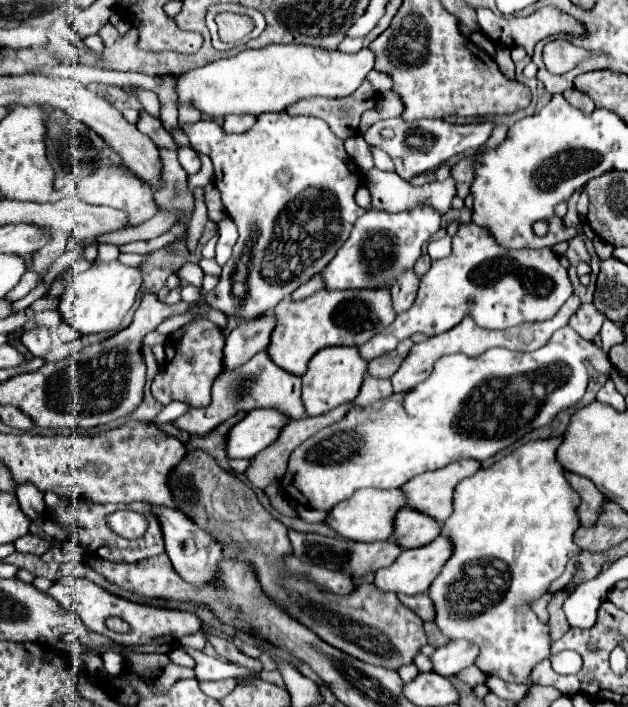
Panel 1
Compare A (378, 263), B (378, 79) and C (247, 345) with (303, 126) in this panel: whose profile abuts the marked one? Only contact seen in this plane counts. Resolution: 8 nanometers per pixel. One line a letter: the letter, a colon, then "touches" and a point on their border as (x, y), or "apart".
A: touches (343, 243)
B: apart
C: touches (255, 318)

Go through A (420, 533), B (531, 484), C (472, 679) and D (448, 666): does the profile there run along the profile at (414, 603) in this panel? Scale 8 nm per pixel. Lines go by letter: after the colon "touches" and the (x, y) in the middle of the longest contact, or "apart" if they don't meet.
A: apart
B: touches (433, 605)
C: apart
D: apart

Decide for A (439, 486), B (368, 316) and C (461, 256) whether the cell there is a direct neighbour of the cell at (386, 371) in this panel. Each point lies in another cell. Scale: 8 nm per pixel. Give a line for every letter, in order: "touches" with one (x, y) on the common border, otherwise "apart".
A: apart
B: apart
C: touches (388, 351)

